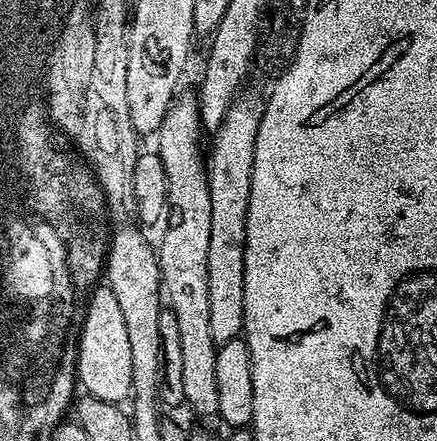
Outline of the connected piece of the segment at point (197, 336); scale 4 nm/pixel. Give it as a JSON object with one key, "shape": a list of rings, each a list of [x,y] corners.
{"shape":[[[181,93],[173,101],[166,112],[158,131],[160,147],[158,153],[162,160],[162,168],[166,172],[166,192],[168,193],[168,209],[166,223],[168,231],[158,242],[158,257],[160,259],[160,280],[162,294],[166,299],[167,309],[172,310],[178,320],[179,339],[182,342],[182,383],[185,393],[184,401],[187,408],[193,410],[200,418],[213,418],[218,415],[218,378],[214,372],[216,363],[217,343],[210,336],[210,284],[206,272],[206,252],[210,250],[210,188],[208,187],[208,172],[206,169],[206,154],[200,151],[200,104],[195,97]]]}

